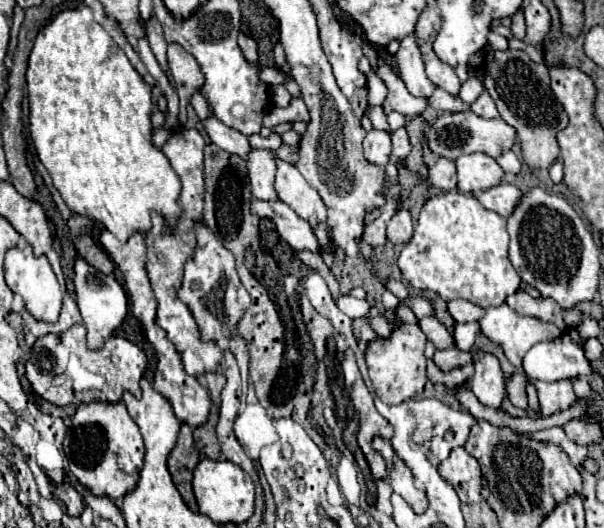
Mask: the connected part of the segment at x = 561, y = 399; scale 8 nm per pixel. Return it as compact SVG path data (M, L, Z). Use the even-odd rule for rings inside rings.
M534 380L534 386L538 390L542 416L547 417L560 410L566 410L576 400L576 394L572 390L572 380L556 380L556 382Z

